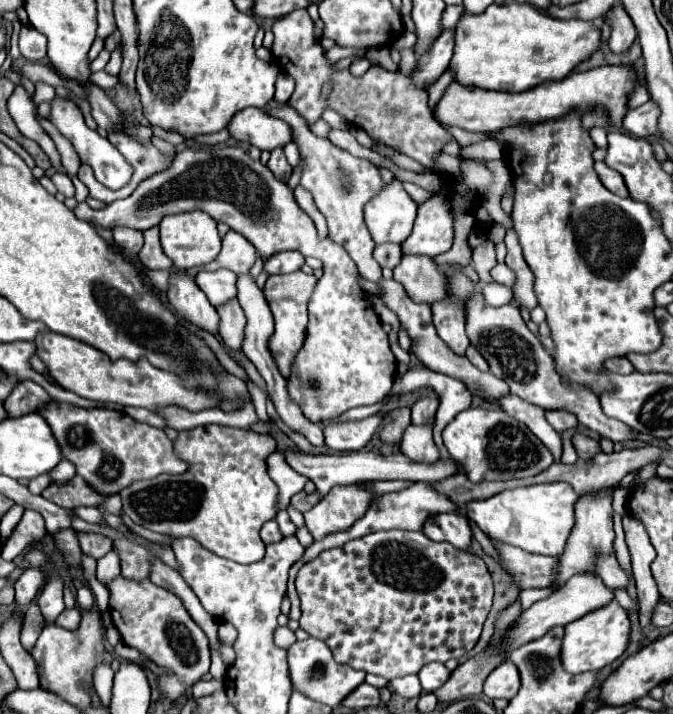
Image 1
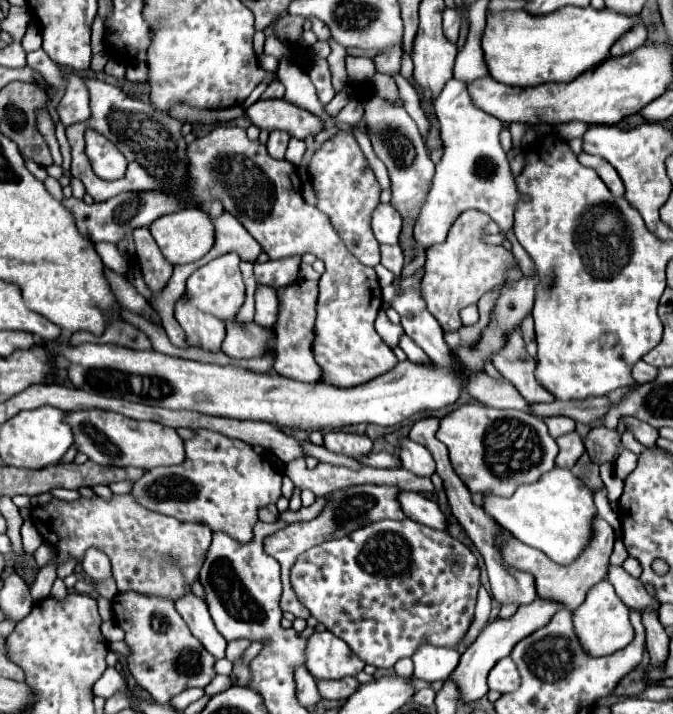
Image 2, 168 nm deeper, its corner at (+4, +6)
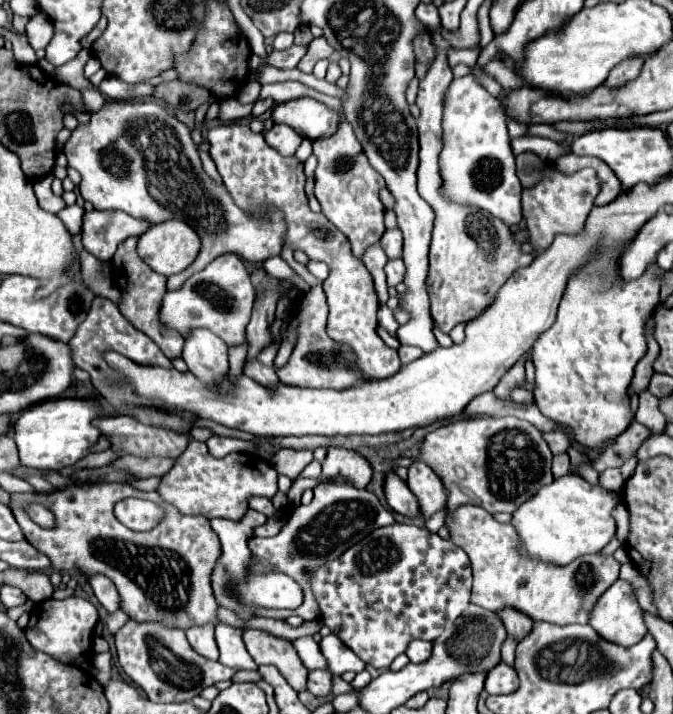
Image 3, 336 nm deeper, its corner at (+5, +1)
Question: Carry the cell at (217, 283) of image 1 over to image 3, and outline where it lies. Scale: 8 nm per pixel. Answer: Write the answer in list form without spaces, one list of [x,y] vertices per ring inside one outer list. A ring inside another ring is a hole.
[[[222,254],[210,262],[204,270],[190,276],[180,290],[166,292],[162,300],[160,318],[166,326],[186,336],[192,328],[210,328],[228,346],[242,344],[246,338],[246,324],[254,302],[254,288],[250,284],[250,272],[236,254]]]

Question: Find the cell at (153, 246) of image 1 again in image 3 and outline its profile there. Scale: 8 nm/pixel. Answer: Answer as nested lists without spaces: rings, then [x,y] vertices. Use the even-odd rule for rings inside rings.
[[[134,236],[128,238],[126,242],[120,244],[120,248],[116,252],[116,262],[112,258],[114,282],[116,282],[118,290],[122,292],[122,302],[118,308],[124,314],[124,318],[130,320],[134,328],[138,328],[140,332],[150,336],[168,358],[176,358],[182,354],[184,338],[180,338],[180,334],[176,334],[176,330],[168,330],[160,322],[160,298],[164,298],[164,294],[166,294],[166,276],[160,276],[152,268],[146,266],[146,262],[136,254],[136,242],[138,242],[138,238],[134,238]],[[116,270],[118,270],[120,280],[116,280]]]

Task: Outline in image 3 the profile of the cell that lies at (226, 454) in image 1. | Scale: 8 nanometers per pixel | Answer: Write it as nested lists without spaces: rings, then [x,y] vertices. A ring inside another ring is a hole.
[[[192,440],[170,472],[166,472],[156,488],[164,502],[176,506],[180,514],[200,514],[208,520],[228,518],[240,520],[248,512],[248,498],[272,498],[278,492],[278,474],[264,458],[246,452],[232,452],[224,458],[214,458],[204,442]]]

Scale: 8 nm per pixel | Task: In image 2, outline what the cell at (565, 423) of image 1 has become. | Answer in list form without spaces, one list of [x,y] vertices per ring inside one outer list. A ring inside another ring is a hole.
[[[547,417],[545,423],[547,423],[549,435],[551,435],[553,439],[557,439],[557,437],[561,437],[561,435],[565,435],[565,433],[575,431],[575,421],[569,421],[567,417]]]

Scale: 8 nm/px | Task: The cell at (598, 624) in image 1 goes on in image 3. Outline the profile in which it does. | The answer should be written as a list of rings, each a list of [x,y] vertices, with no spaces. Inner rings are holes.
[[[616,580],[590,610],[588,624],[608,642],[632,646],[648,632],[642,620],[642,608],[628,582]]]

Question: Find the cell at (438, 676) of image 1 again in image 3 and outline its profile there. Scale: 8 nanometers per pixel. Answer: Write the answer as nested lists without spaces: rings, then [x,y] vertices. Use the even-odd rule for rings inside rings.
[[[412,640],[408,650],[406,650],[406,656],[410,658],[410,662],[414,664],[420,664],[424,660],[428,660],[432,656],[432,642],[426,642],[426,640]]]

